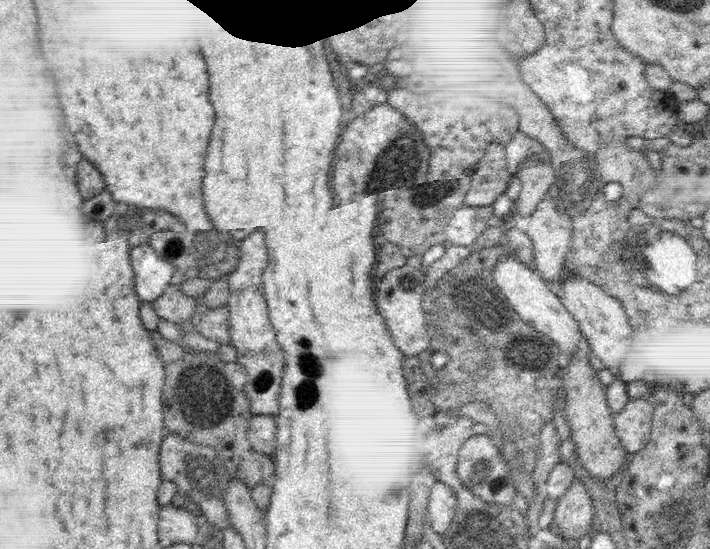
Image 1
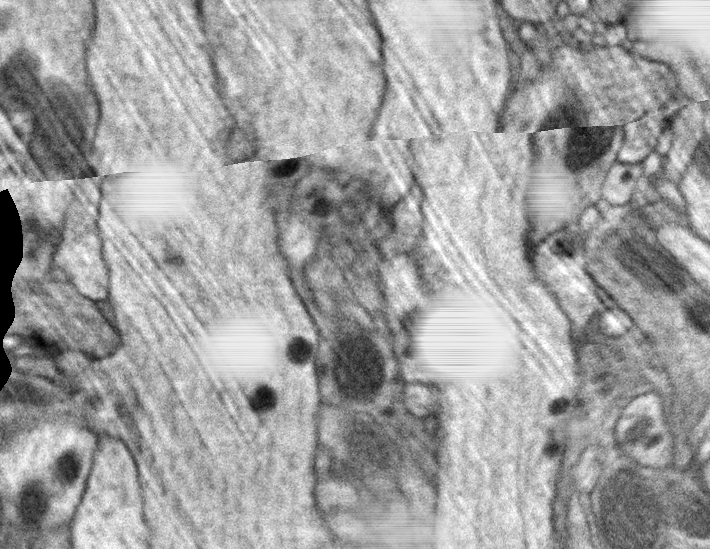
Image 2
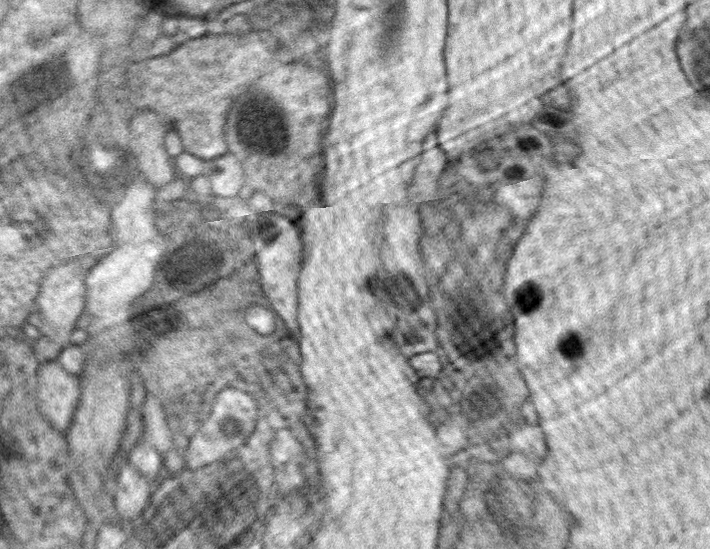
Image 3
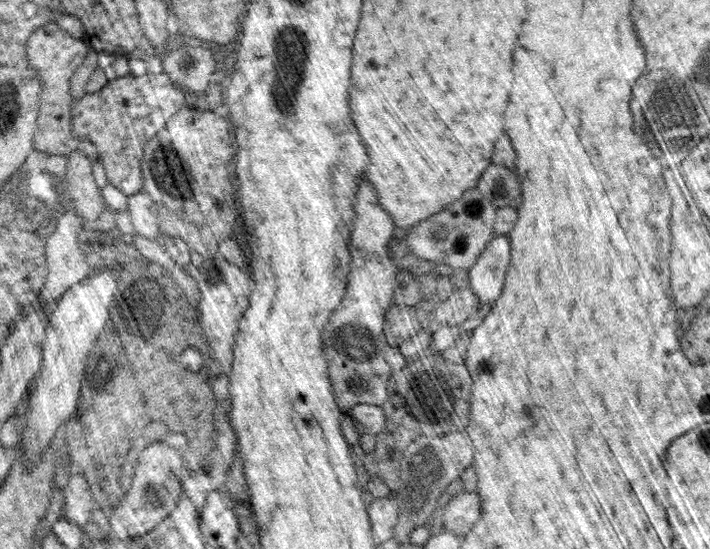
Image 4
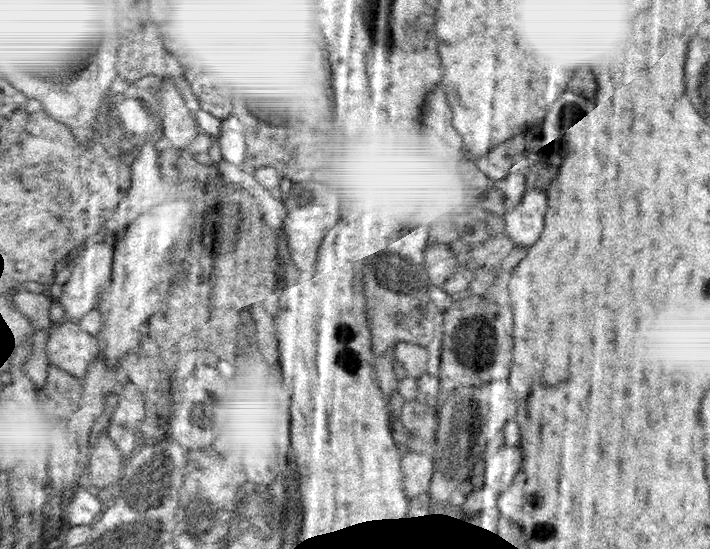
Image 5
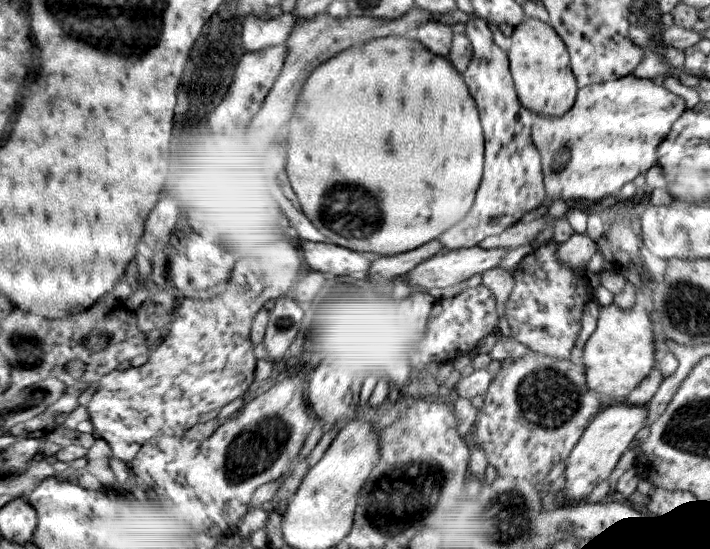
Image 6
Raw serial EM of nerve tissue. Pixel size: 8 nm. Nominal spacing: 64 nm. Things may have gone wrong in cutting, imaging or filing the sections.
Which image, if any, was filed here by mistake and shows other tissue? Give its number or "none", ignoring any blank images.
6

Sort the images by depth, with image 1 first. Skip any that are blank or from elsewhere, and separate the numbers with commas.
1, 2, 3, 4, 5

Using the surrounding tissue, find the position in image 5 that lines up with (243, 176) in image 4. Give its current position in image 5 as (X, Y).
(337, 100)

